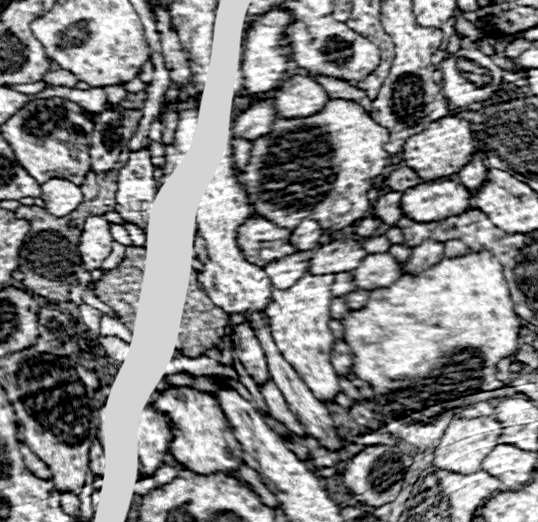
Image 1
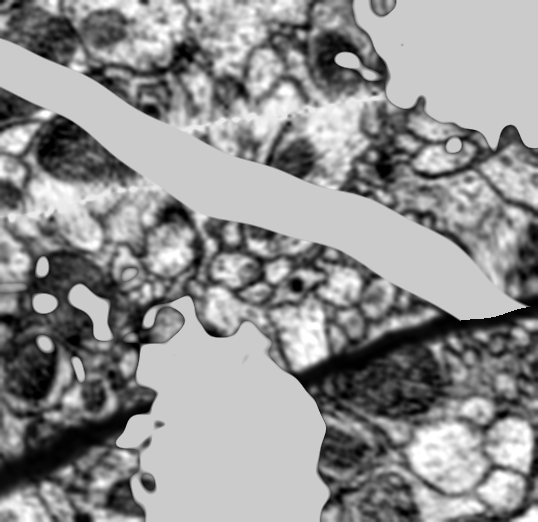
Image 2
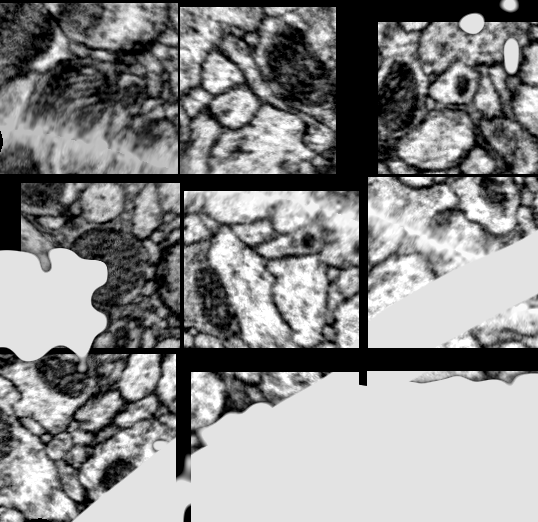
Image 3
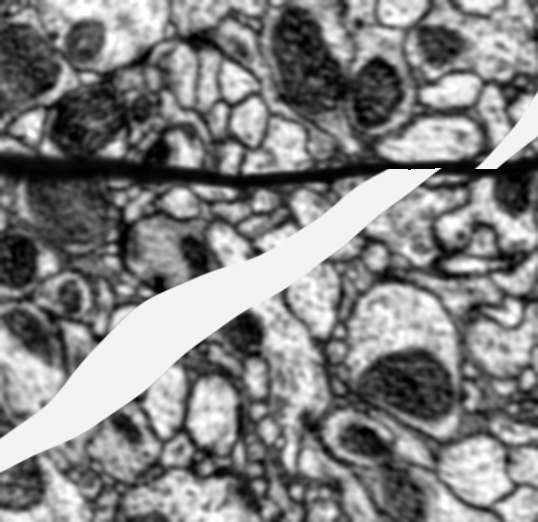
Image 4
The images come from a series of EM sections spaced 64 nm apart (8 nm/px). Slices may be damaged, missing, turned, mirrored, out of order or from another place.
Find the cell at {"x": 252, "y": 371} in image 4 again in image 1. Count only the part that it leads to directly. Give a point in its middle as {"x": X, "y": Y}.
{"x": 250, "y": 352}

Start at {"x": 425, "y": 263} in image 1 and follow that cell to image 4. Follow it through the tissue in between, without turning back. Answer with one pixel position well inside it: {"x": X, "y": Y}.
{"x": 376, "y": 256}

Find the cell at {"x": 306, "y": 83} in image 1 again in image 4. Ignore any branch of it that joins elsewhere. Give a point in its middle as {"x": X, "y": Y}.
{"x": 249, "y": 123}

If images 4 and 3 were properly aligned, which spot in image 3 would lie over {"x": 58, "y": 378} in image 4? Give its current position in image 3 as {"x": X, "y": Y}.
{"x": 71, "y": 397}

